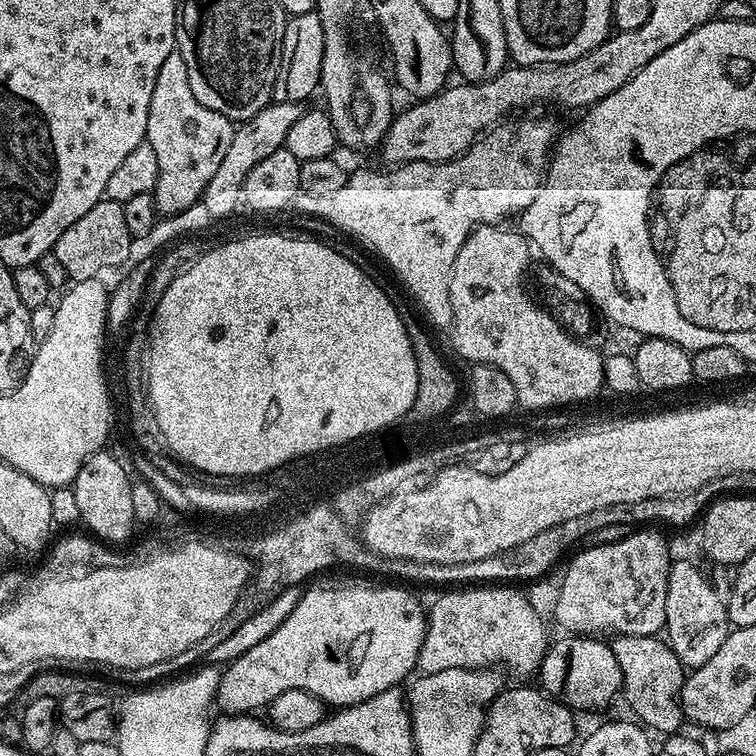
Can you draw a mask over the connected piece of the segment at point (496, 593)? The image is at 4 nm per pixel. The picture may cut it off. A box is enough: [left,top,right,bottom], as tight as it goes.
[418,586,550,677]

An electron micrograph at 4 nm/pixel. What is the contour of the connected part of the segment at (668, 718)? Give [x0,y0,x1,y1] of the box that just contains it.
[610,635,686,734]

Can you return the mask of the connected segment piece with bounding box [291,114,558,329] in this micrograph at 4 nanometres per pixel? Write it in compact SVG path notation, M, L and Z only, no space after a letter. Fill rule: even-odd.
M524 114L497 124L454 160L442 160L438 164L425 160L397 164L389 167L389 172L375 172L372 168L364 168L361 172L352 170L348 173L347 182L338 191L331 194L306 194L300 191L292 199L291 207L297 208L304 216L317 216L341 228L346 235L361 240L374 255L381 256L388 263L389 270L420 303L419 311L428 312L427 323L433 329L447 329L452 323L450 274L454 258L458 258L458 250L462 250L466 238L480 225L499 225L507 221L504 220L507 216L522 214L530 202L538 198L538 190L544 183L544 173L548 170L558 131L554 121L532 115L536 114Z

